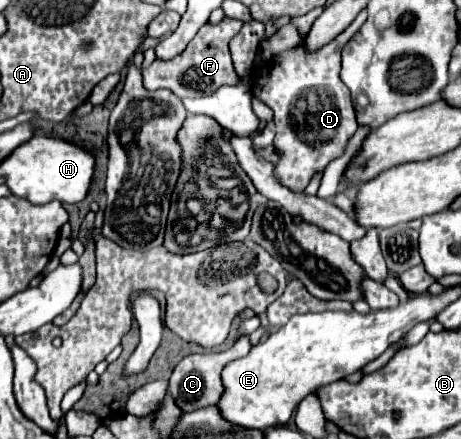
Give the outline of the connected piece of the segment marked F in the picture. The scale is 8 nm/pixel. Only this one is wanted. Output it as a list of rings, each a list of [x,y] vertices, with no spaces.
[[[222,20],[216,26],[202,26],[198,30],[198,34],[190,40],[190,44],[186,46],[186,50],[182,54],[178,54],[176,58],[162,62],[162,60],[154,60],[148,68],[142,70],[144,74],[144,84],[150,90],[158,90],[158,88],[168,88],[172,90],[176,96],[184,98],[200,98],[200,96],[210,96],[214,94],[218,88],[222,86],[236,86],[240,82],[248,82],[248,78],[240,78],[232,66],[232,58],[230,58],[230,50],[228,50],[228,42],[240,32],[242,22],[238,20]]]

